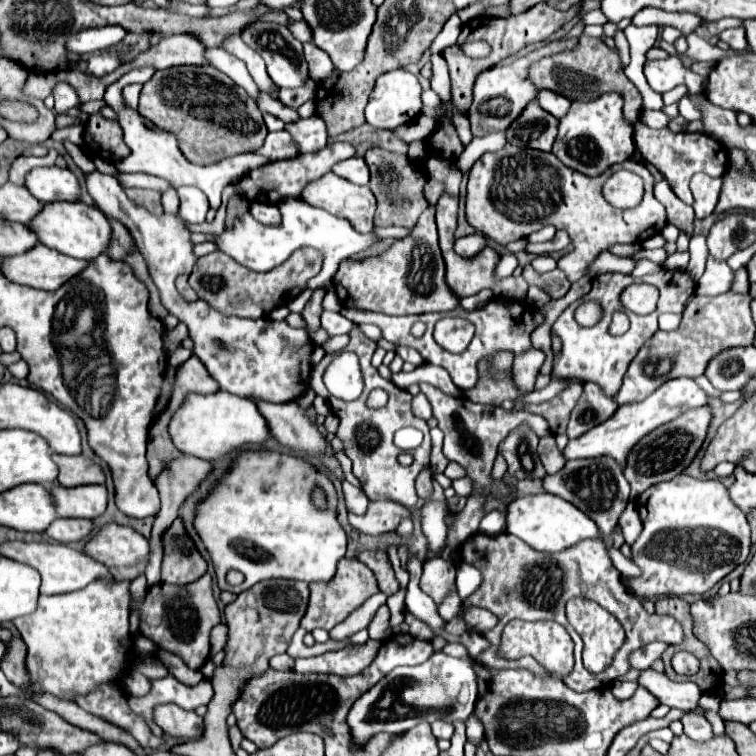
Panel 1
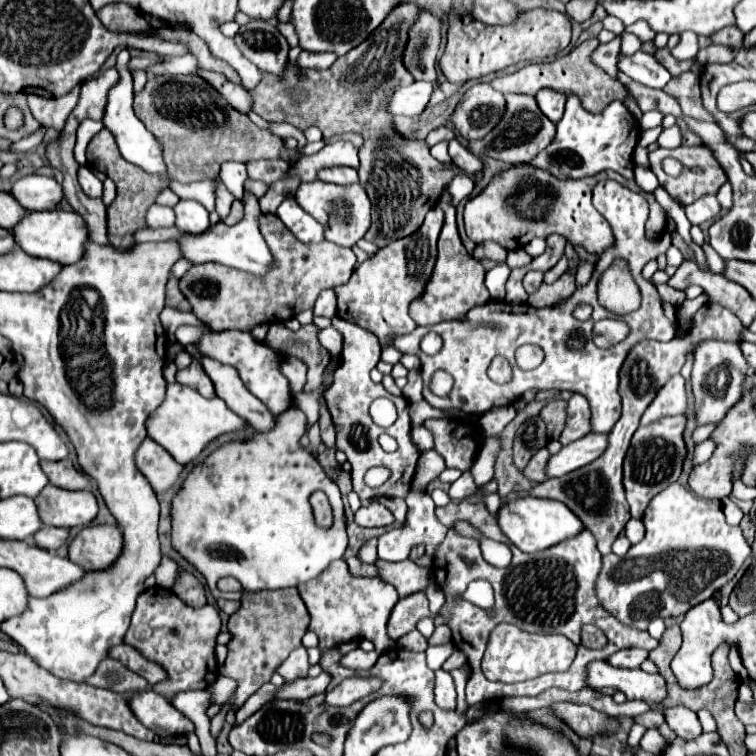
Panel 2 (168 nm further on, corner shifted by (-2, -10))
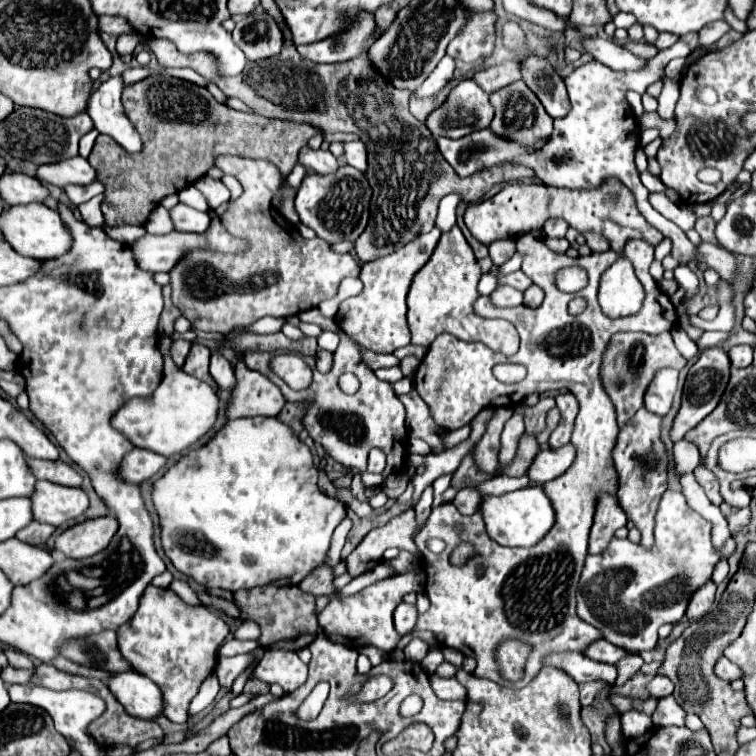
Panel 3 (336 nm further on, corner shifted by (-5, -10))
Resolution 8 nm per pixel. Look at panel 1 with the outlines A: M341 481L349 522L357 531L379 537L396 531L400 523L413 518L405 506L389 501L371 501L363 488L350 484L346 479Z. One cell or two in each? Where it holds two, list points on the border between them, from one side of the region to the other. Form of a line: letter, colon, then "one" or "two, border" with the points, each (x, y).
A: two, border (371, 501), (364, 514), (349, 515)

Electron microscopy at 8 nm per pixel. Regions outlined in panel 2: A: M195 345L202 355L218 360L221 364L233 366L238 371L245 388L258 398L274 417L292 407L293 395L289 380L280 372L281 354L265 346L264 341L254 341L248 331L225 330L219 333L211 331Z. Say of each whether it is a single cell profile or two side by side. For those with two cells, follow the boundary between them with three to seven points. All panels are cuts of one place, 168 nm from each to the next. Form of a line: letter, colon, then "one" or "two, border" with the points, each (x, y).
A: one

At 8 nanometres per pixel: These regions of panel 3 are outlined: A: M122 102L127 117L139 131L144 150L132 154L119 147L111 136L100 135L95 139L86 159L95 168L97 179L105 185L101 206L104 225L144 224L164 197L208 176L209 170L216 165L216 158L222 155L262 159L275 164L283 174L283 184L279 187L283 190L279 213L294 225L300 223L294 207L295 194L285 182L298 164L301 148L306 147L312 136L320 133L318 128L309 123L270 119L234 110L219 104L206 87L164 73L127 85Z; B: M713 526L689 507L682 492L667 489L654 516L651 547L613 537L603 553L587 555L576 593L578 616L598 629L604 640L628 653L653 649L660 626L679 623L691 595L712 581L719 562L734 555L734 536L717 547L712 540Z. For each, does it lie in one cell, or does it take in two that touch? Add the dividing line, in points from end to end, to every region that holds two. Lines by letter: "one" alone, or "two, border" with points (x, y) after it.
A: one
B: one

